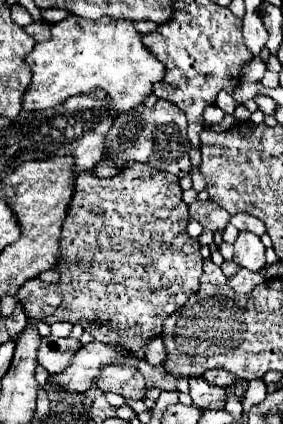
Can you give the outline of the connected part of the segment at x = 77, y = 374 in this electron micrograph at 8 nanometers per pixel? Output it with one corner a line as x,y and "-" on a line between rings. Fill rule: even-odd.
97,340
89,342
85,348
81,348
71,366
63,372
49,376
51,382
63,386
67,392
85,392
91,388
91,382
97,378
97,372
105,368
105,364
123,364
123,350
115,348
117,344
101,344

